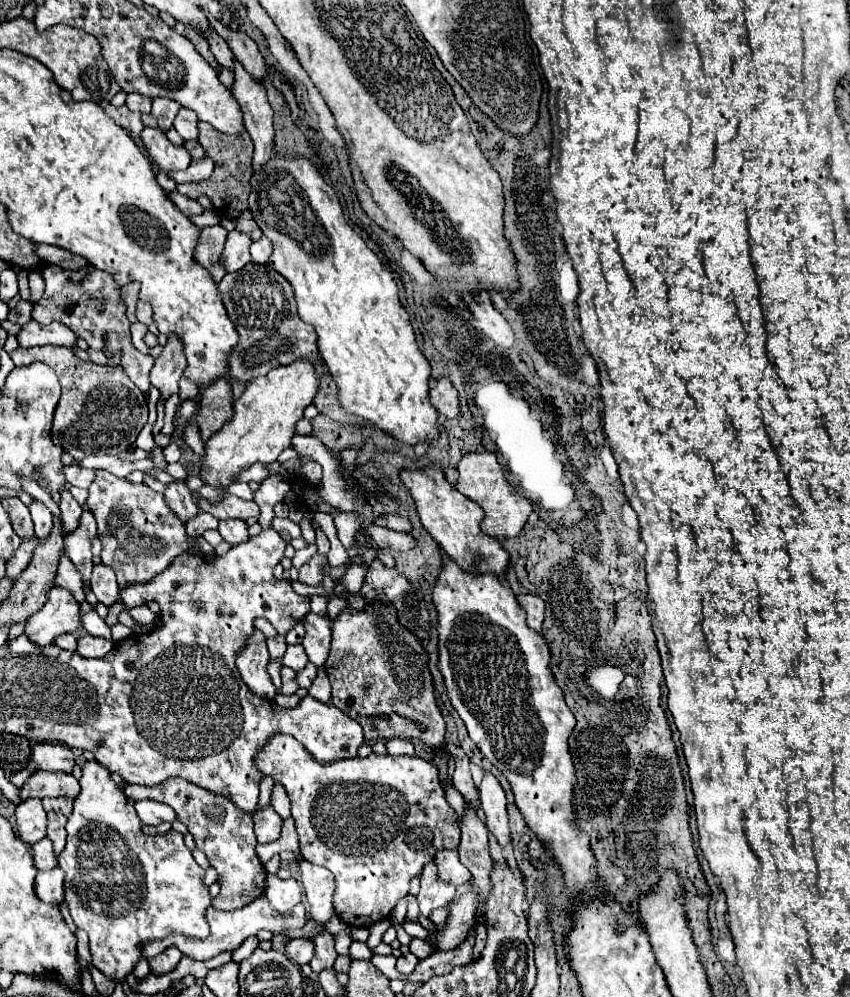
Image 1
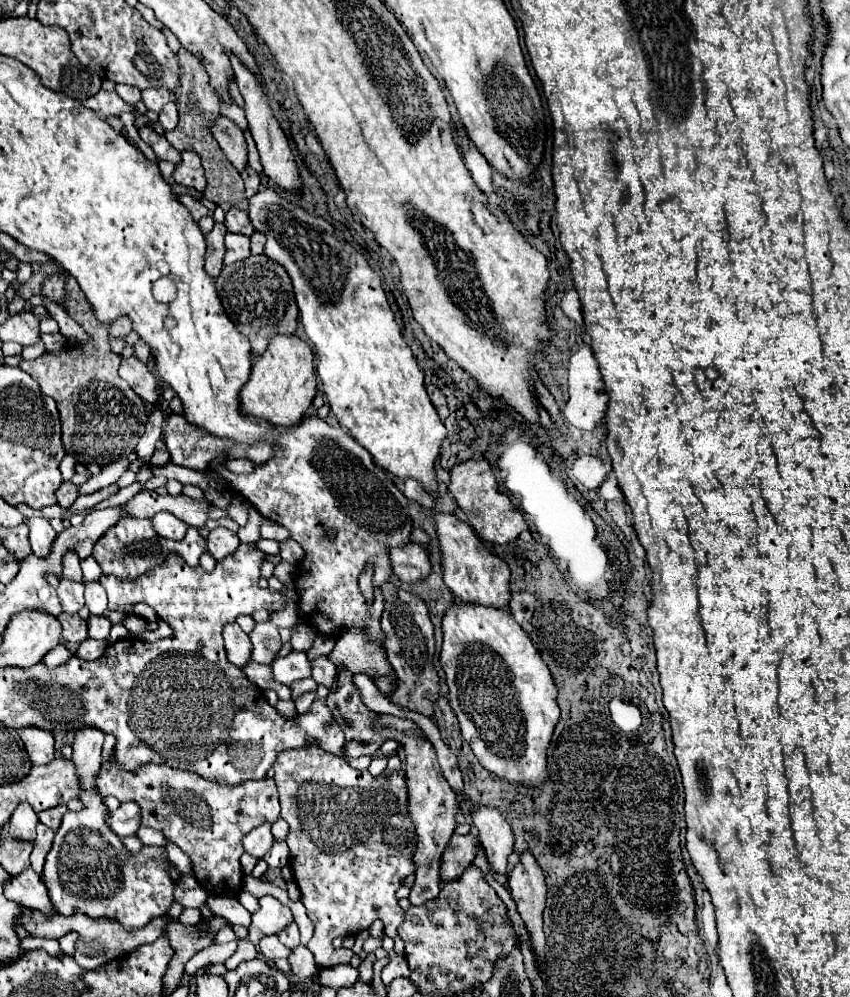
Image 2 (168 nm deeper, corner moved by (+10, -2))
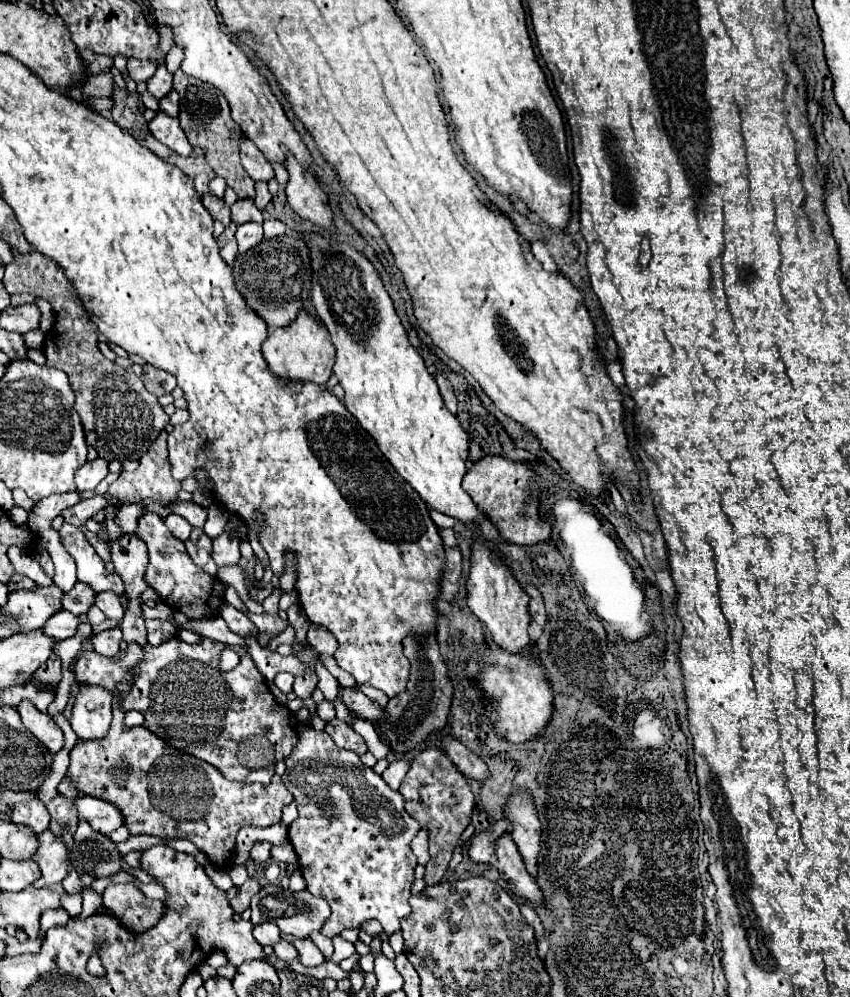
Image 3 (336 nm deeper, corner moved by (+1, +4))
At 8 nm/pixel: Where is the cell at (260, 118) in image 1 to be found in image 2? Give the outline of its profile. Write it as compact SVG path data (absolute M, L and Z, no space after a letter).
M250 165L244 167L242 179L244 179L244 183L246 183L246 197L252 197L254 193L260 191L260 177L258 177L258 173L256 173Z

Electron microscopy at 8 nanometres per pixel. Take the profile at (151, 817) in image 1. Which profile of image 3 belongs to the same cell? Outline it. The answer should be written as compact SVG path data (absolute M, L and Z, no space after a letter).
M79 797L75 801L75 809L79 821L85 819L93 827L93 831L99 831L103 835L109 835L113 829L123 825L121 811L117 811L117 807L107 801L93 797Z

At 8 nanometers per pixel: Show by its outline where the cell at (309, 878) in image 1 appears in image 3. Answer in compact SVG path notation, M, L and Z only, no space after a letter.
M279 939L279 941L273 945L273 949L275 949L275 955L277 955L279 959L283 959L283 961L287 961L287 963L297 961L297 951L295 951L295 947L293 947L291 943L285 943L283 939Z

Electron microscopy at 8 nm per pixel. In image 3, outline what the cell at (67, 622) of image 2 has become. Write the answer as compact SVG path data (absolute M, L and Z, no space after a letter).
M61 609L61 611L57 611L57 615L53 615L53 617L47 619L43 631L45 631L45 635L61 641L61 639L73 637L77 633L77 627L79 627L77 615Z

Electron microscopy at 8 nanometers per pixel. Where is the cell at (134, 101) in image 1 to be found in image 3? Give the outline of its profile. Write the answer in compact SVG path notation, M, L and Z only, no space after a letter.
M127 59L127 71L137 83L147 81L153 75L155 67L157 67L157 63L141 63L139 59Z

